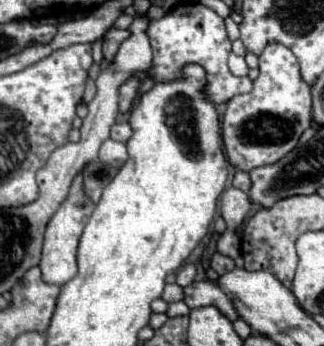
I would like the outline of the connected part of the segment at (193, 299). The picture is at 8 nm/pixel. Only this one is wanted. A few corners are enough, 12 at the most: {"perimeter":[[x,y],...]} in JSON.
{"perimeter":[[209,280],[185,288],[189,308],[215,306],[225,318],[239,318],[233,300]]}

